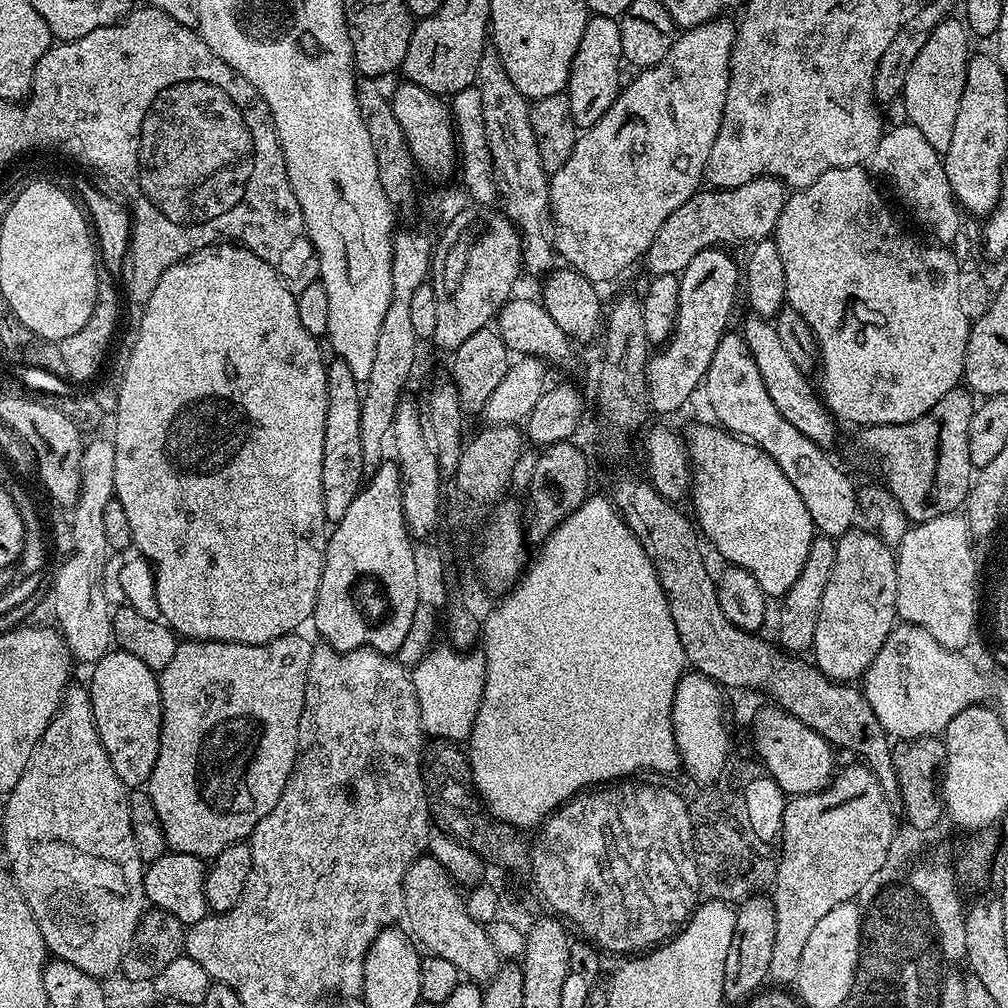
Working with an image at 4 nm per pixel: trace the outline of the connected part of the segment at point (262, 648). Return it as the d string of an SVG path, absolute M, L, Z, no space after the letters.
M301 634L279 636L265 644L239 644L225 640L190 640L177 643L174 658L158 674L160 682L160 749L154 770L146 785L148 797L154 802L154 810L158 810L158 822L162 822L162 834L166 838L169 849L173 852L185 852L191 856L211 858L222 854L226 846L247 841L252 831L278 806L278 798L282 798L282 790L286 790L286 782L296 767L296 758L300 747L300 719L306 698L306 678L310 670L313 641L308 641Z

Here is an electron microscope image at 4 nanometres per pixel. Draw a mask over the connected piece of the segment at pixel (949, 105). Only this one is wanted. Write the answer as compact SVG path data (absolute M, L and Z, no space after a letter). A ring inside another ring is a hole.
M945 18L938 26L934 26L934 34L926 38L926 46L918 50L918 58L914 58L914 66L910 66L910 74L906 74L906 86L902 97L907 123L913 124L934 146L934 150L943 153L950 150L950 138L954 138L954 121L958 118L958 110L962 106L962 90L966 86L966 70L968 69L968 40L970 33L959 19Z

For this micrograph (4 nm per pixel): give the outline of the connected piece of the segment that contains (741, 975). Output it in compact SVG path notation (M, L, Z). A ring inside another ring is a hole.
M757 894L739 901L732 935L732 953L726 958L724 967L724 998L729 1005L743 1005L765 987L764 980L769 979L770 957L774 951L774 929L777 926L776 907L771 895Z

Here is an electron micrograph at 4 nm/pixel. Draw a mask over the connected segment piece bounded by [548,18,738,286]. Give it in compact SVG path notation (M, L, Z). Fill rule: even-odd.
M728 18L708 20L693 28L681 31L676 41L670 46L670 54L658 62L658 66L643 69L632 81L623 85L622 91L616 101L602 114L594 126L583 129L576 137L576 145L566 158L566 166L562 166L556 172L551 173L548 181L548 203L550 205L550 220L554 225L554 247L562 257L563 263L575 272L581 272L587 280L591 280L597 286L603 286L607 280L615 278L619 272L624 272L632 263L639 261L648 251L650 242L654 242L654 234L662 230L662 222L682 206L701 187L706 176L710 150L714 146L714 138L718 138L718 130L722 126L722 114L726 106L726 90L732 73L732 47L736 45L737 25L728 21Z

